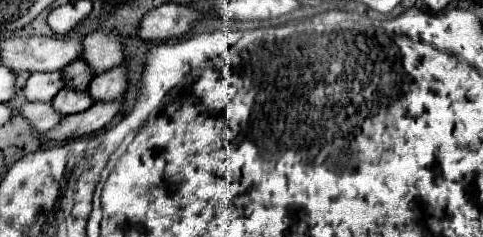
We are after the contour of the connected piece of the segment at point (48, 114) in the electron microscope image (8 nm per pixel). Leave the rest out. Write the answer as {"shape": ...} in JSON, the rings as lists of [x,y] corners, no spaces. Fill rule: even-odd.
{"shape":[[[29,101],[21,107],[21,113],[25,119],[29,119],[29,123],[41,131],[41,133],[47,133],[51,131],[53,127],[57,127],[63,119],[61,113],[55,111],[53,103],[43,103],[43,101]]]}

